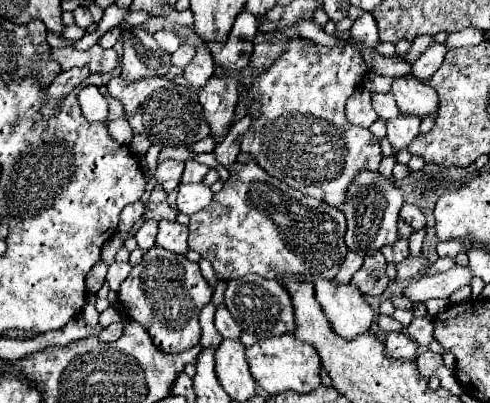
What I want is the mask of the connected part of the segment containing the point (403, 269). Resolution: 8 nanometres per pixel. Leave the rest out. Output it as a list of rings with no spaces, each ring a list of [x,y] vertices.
[[[408,256],[406,260],[402,260],[398,266],[396,266],[396,280],[406,280],[406,278],[414,278],[418,276],[418,272],[426,266],[426,260],[424,258],[412,258]]]

